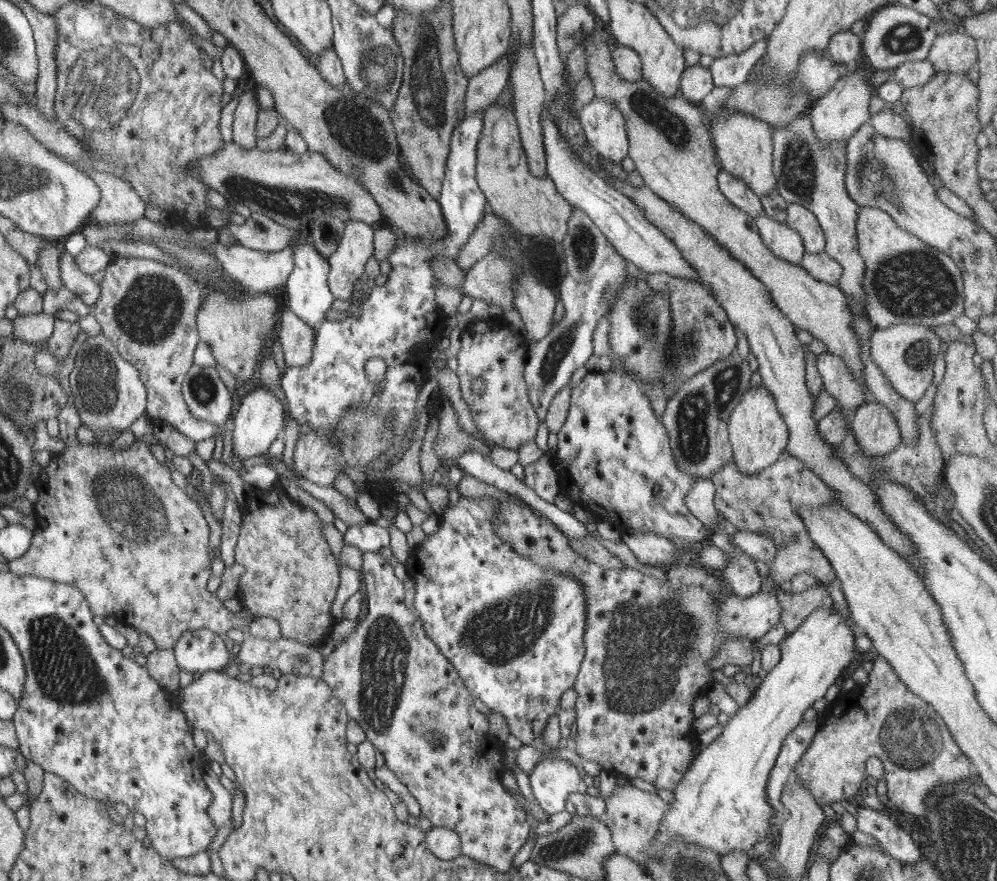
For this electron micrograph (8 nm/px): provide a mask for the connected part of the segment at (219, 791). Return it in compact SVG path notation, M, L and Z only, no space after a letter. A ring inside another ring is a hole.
M208 769L208 774L204 776L204 782L208 785L208 790L212 792L212 804L208 808L208 815L216 829L228 826L232 818L232 799L233 796L220 784L219 777Z

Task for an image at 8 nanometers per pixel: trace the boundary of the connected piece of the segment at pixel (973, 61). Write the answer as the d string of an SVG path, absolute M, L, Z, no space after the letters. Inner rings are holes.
M954 31L937 35L929 48L927 59L936 71L967 73L976 67L979 59L976 41L965 31Z

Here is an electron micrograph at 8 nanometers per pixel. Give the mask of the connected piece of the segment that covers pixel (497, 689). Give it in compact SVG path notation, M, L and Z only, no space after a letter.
M492 496L478 500L460 497L456 505L448 505L438 515L438 530L412 551L409 575L416 584L414 606L428 636L455 664L472 694L491 711L500 712L508 723L510 734L524 746L532 746L543 753L542 760L529 773L530 788L534 799L550 816L565 810L570 794L586 793L588 787L577 767L565 759L546 755L551 748L542 741L542 732L548 720L560 711L562 694L576 682L585 655L587 596L576 578L560 576L556 569L541 567L529 556L509 547L495 531L493 516L497 510L499 500Z

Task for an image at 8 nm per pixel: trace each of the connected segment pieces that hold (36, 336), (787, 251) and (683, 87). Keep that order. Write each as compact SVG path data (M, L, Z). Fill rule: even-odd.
M40 312L40 314L32 314L32 316L18 316L11 324L16 338L24 344L36 346L51 339L55 332L55 322L54 316Z
M765 212L755 218L757 231L766 247L779 259L800 265L804 258L805 246L798 231L787 223L779 222Z
M700 64L687 66L680 79L679 94L690 102L702 102L714 86L709 68Z

